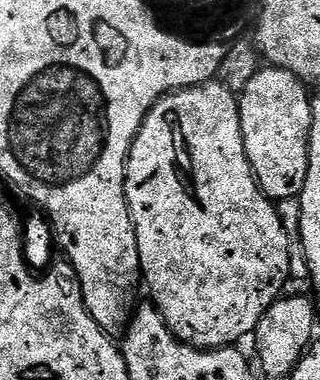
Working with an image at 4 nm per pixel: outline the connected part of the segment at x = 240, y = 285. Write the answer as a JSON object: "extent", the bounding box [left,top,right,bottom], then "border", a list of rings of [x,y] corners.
{"extent":[124,80,294,350],"border":[[[213,80],[204,82],[201,86],[191,86],[185,90],[177,90],[174,94],[166,94],[159,102],[155,102],[132,141],[128,164],[124,167],[124,191],[128,211],[133,224],[136,225],[142,282],[146,290],[148,286],[149,292],[152,293],[151,301],[166,320],[168,331],[180,342],[199,350],[219,350],[221,346],[236,346],[247,334],[249,337],[260,323],[261,316],[285,293],[284,285],[290,282],[291,246],[294,242],[288,238],[273,199],[260,189],[256,177],[252,174],[250,160],[246,156],[246,144],[242,140],[240,103],[234,91],[223,82]]]}

